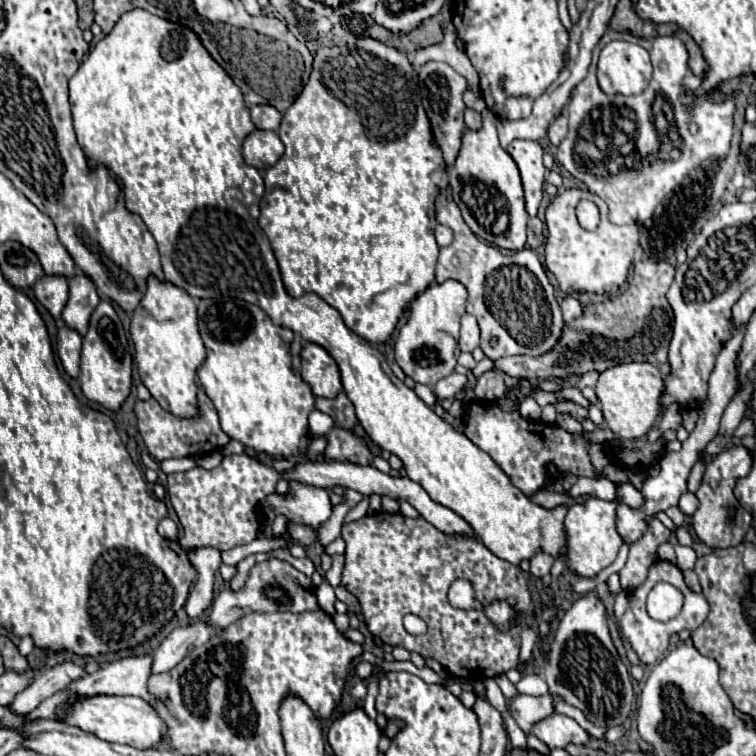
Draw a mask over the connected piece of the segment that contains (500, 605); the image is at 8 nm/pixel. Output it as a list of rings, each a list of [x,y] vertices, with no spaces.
[[[492,602],[488,608],[484,608],[484,612],[500,630],[508,630],[516,614],[508,602]]]

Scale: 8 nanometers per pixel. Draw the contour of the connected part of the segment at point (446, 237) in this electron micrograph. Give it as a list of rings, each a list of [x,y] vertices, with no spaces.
[[[438,224],[438,226],[436,226],[436,230],[434,230],[434,236],[436,236],[436,242],[438,242],[438,246],[448,246],[448,244],[452,242],[452,238],[454,238],[452,230],[450,230],[448,226],[442,226],[442,224]]]

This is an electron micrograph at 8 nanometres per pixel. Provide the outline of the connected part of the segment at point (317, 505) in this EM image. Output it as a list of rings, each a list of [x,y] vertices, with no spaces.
[[[288,482],[288,492],[288,496],[274,492],[264,498],[264,502],[260,502],[260,508],[264,510],[266,518],[280,514],[286,516],[288,522],[310,524],[314,530],[318,530],[318,526],[330,518],[332,504],[324,488]]]

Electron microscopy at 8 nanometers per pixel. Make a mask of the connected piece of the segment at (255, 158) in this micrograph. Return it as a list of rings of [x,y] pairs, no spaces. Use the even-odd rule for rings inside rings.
[[[254,130],[252,134],[248,134],[242,150],[244,160],[262,172],[274,166],[282,156],[282,152],[284,152],[284,144],[278,138],[278,134],[266,130]]]

